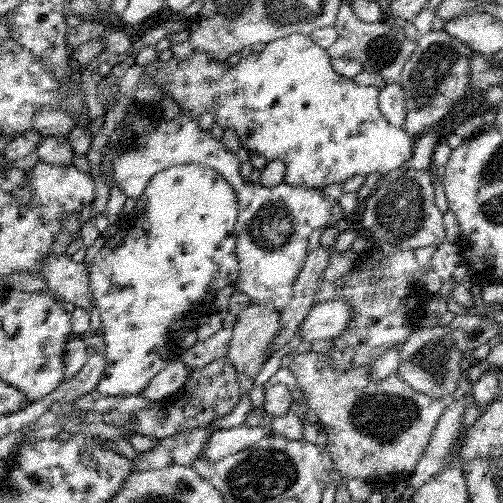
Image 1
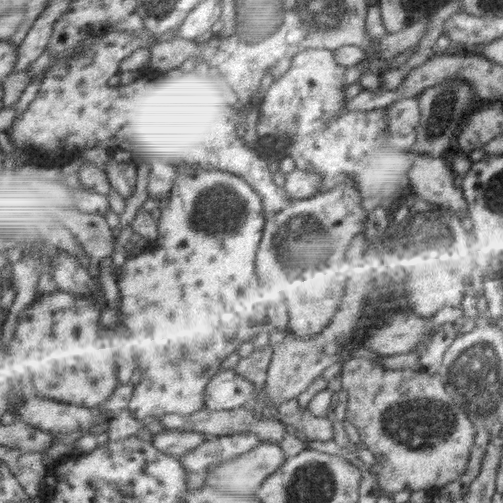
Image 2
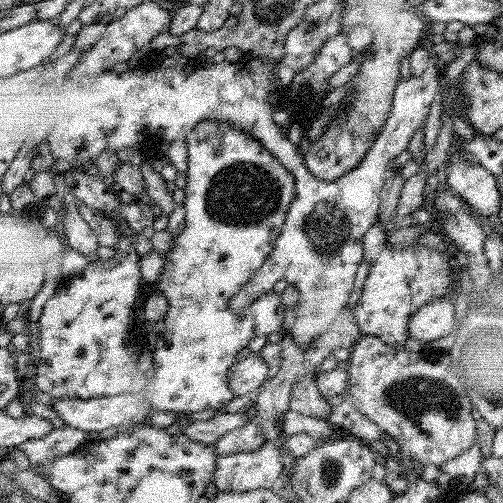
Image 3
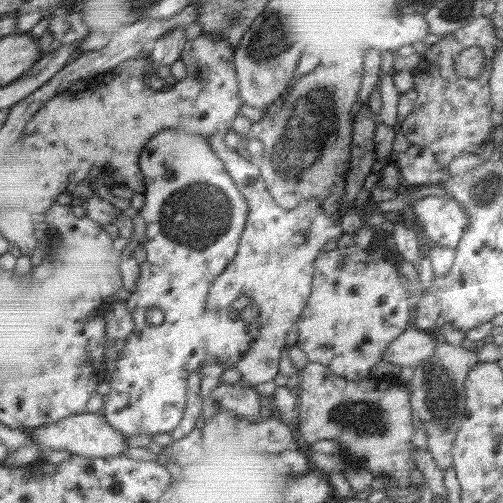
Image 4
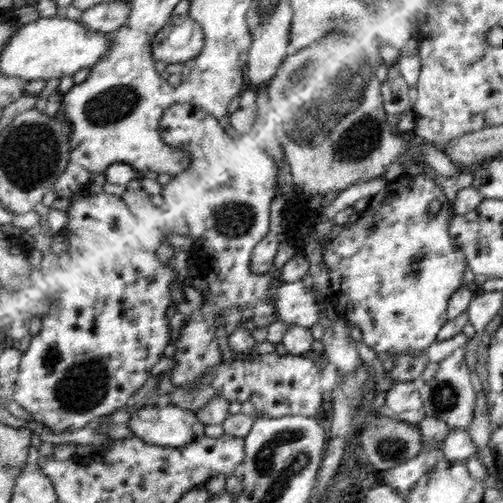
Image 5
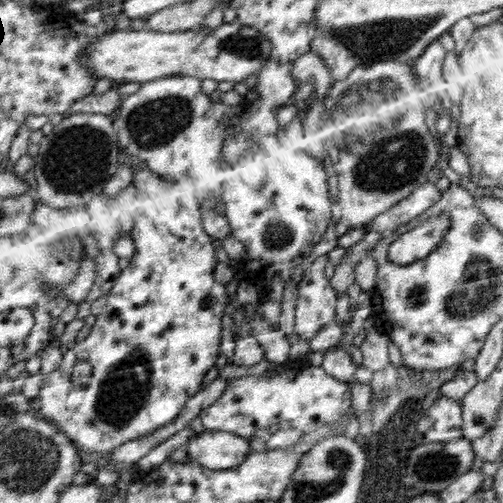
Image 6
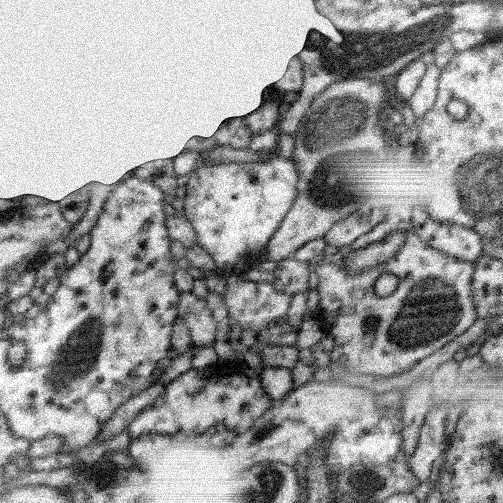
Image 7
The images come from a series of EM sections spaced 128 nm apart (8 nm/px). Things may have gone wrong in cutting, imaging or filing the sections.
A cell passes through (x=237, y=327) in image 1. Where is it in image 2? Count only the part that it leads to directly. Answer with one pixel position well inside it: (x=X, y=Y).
(x=297, y=361)

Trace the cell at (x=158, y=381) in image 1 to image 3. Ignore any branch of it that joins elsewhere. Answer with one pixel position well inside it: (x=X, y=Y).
(x=248, y=374)

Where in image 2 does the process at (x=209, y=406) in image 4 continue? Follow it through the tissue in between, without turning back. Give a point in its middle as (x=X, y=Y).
(x=310, y=426)

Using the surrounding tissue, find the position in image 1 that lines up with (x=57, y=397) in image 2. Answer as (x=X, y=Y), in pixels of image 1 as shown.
(x=17, y=382)

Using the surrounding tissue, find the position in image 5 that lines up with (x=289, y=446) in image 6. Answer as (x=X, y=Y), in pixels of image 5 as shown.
(x=252, y=428)

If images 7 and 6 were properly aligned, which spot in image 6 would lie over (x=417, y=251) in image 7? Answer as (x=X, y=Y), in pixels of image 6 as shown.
(x=467, y=228)

